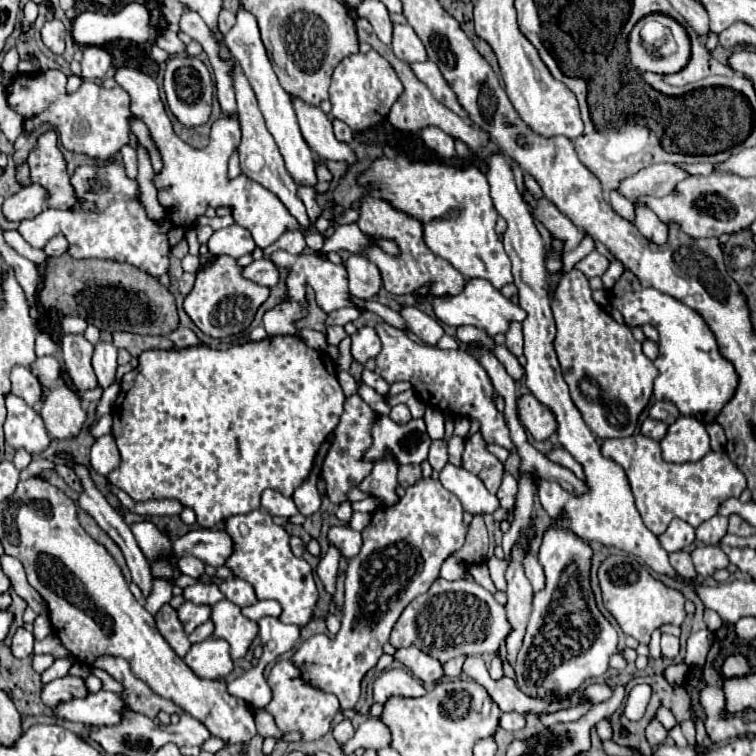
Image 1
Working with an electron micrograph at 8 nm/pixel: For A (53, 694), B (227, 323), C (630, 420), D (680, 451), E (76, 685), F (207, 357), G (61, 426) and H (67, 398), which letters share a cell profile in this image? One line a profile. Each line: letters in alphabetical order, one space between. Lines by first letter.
A E
B
C
D
F
G H

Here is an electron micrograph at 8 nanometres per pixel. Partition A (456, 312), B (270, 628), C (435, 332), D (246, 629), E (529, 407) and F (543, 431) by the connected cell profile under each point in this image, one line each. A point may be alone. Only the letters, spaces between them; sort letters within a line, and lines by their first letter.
A
B
C
D
E F

